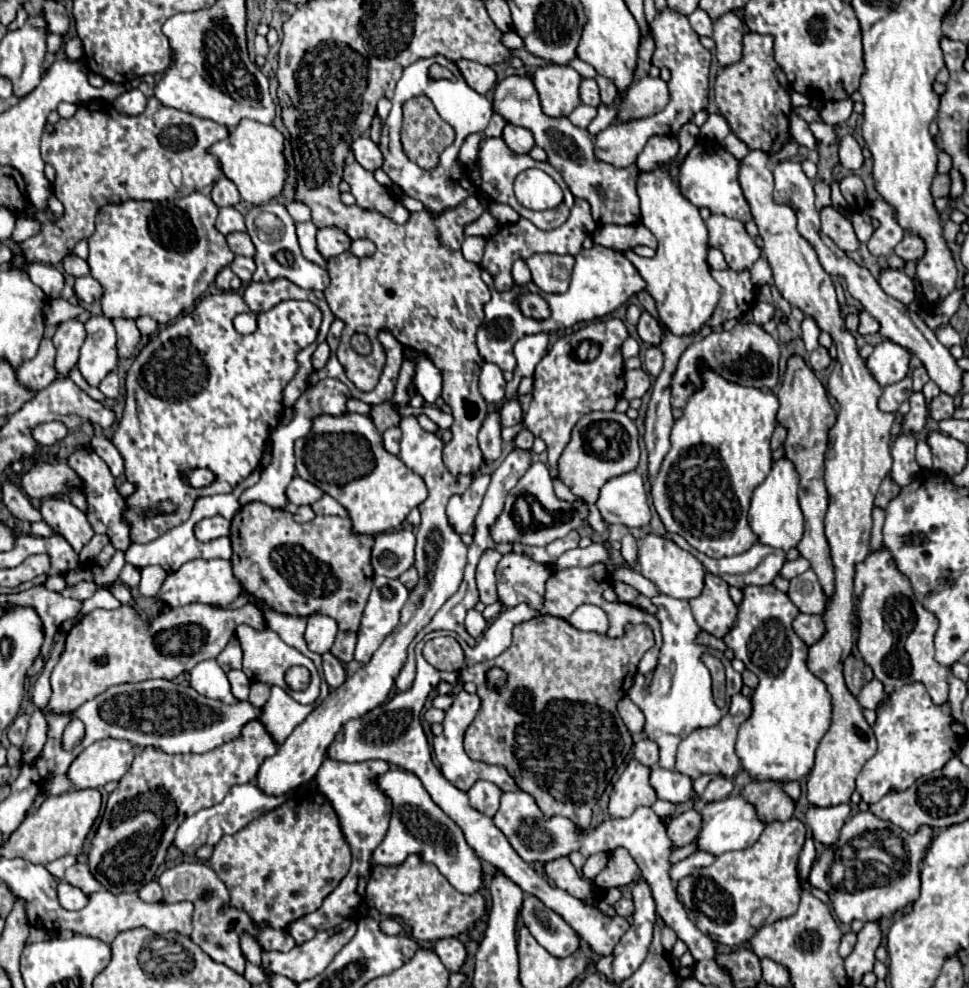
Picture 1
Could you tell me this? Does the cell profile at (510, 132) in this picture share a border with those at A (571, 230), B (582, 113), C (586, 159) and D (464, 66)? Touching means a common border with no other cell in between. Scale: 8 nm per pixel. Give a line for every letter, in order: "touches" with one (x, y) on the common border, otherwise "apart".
A: apart
B: apart
C: touches (525, 129)
D: apart

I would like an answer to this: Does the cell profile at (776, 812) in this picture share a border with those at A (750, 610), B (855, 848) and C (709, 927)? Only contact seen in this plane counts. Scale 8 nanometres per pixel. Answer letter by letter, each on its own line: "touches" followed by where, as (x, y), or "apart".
A: touches (765, 780)
B: apart
C: touches (781, 821)

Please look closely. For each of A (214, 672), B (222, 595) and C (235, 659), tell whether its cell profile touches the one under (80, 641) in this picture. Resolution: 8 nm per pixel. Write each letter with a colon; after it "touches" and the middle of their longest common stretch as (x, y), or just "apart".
A: touches (199, 662)
B: touches (197, 602)
C: touches (224, 647)

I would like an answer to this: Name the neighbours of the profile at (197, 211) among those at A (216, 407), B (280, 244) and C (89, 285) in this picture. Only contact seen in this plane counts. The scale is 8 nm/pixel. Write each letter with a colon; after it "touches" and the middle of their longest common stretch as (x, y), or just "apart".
A: touches (187, 310)
B: apart
C: touches (99, 285)

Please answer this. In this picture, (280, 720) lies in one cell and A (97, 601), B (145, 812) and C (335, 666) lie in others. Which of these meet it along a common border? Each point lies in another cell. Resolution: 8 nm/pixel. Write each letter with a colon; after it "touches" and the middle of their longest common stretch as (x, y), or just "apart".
A: apart
B: touches (268, 731)
C: touches (325, 681)

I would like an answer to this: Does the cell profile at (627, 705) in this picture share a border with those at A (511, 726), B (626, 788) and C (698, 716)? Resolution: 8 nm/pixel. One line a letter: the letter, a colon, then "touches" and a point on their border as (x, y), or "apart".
A: touches (621, 716)
B: apart
C: touches (640, 710)

